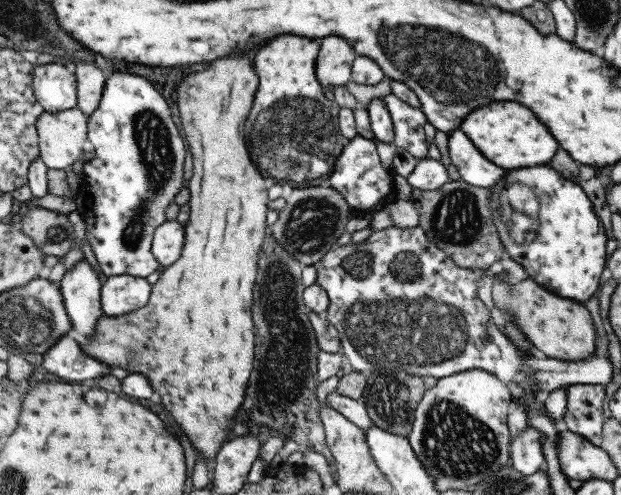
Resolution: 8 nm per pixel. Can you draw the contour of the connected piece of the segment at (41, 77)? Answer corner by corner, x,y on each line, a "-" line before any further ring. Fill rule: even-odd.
61,64
33,67
32,91
45,112
71,109
76,105
75,74

